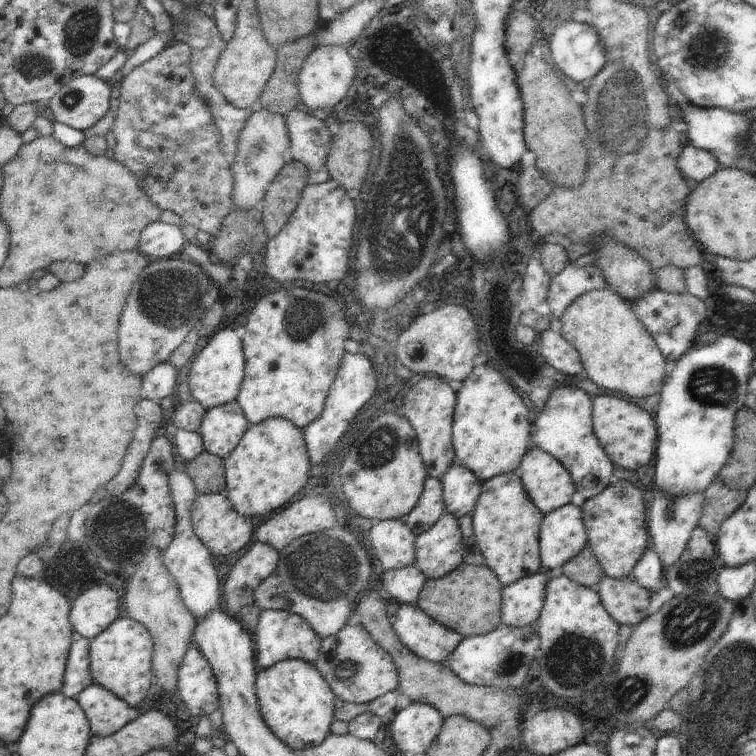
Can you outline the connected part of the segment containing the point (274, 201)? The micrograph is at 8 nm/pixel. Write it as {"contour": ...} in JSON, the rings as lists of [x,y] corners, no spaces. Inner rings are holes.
{"contour":[[[288,160],[266,191],[262,224],[271,241],[286,226],[307,185],[308,169],[300,161]]]}

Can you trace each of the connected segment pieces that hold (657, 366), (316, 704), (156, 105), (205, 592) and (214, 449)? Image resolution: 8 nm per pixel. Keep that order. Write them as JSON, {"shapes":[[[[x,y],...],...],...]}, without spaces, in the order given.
{"shapes":[[[[609,287],[585,292],[568,305],[559,319],[562,323],[560,334],[580,353],[587,376],[598,386],[604,386],[604,388],[616,390],[616,392],[624,392],[624,394],[630,394],[636,398],[648,398],[660,391],[659,388],[665,381],[670,365],[662,356],[660,347],[648,329],[632,310],[629,302],[618,293]]],[[[286,659],[255,678],[256,696],[268,728],[293,751],[321,745],[331,732],[337,696],[316,667],[302,659]]],[[[173,43],[123,78],[118,97],[119,109],[111,130],[117,140],[113,148],[114,158],[132,171],[140,188],[161,211],[172,210],[184,224],[209,232],[212,238],[216,238],[223,220],[236,210],[233,203],[233,157],[222,152],[219,130],[213,123],[206,102],[196,92],[190,56],[192,48],[188,44]]],[[[176,470],[169,476],[169,487],[175,506],[175,533],[172,542],[162,553],[163,563],[173,578],[176,579],[186,608],[195,616],[196,620],[205,619],[209,613],[219,609],[220,582],[218,582],[216,568],[212,563],[210,550],[194,534],[191,525],[191,506],[198,492],[186,472]]],[[[237,401],[210,409],[196,431],[203,440],[204,451],[225,459],[241,441],[250,422]]]]}

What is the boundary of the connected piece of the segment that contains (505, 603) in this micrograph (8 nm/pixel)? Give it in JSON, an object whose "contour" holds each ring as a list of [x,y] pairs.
{"contour":[[[542,570],[504,586],[501,592],[502,625],[527,627],[537,622],[550,575]]]}

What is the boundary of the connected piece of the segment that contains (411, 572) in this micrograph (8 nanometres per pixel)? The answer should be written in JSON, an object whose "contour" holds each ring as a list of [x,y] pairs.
{"contour":[[[415,564],[401,569],[390,569],[382,578],[388,594],[404,605],[414,604],[418,600],[427,580],[427,576]]]}

